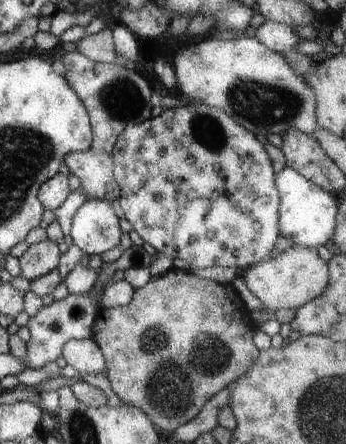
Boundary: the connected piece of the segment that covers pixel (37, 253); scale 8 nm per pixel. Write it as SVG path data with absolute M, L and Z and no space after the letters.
M48 238L45 241L29 245L25 249L25 253L18 259L19 276L29 281L46 275L58 267L59 257L58 244Z

